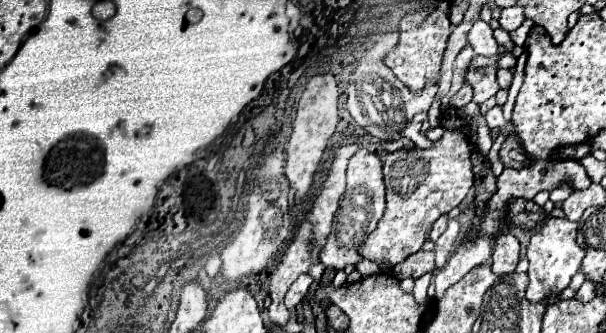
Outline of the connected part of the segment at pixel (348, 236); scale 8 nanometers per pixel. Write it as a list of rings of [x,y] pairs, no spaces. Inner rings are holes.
[[[360,148],[348,164],[348,186],[340,198],[340,208],[336,210],[332,234],[328,236],[326,246],[320,250],[320,262],[324,266],[332,266],[334,270],[342,270],[346,264],[356,266],[362,256],[358,254],[358,246],[364,242],[366,234],[372,232],[378,220],[384,214],[384,180],[382,180],[382,160],[376,152]]]

